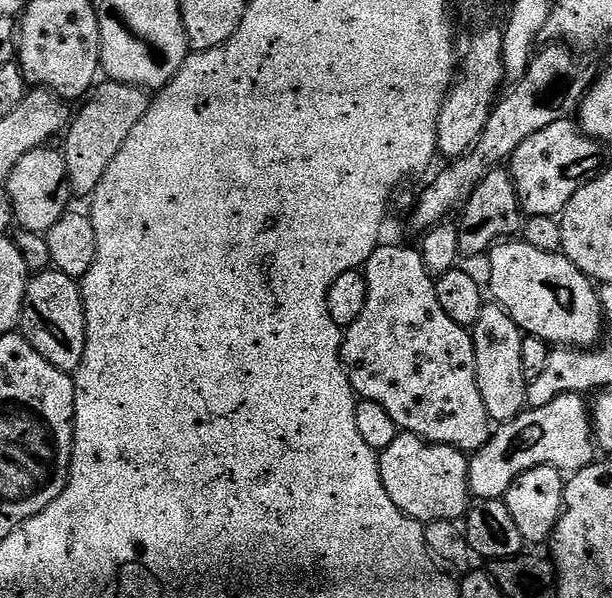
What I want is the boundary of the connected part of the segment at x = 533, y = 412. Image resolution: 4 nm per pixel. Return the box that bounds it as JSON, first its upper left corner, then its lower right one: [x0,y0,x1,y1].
[468,395,596,500]

